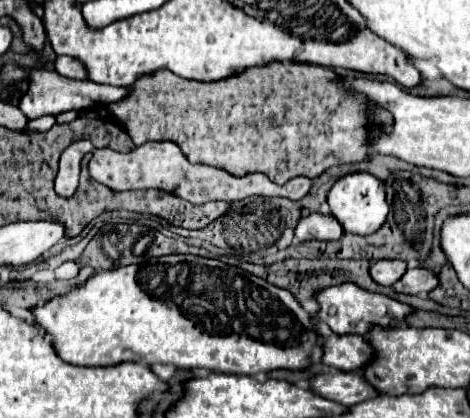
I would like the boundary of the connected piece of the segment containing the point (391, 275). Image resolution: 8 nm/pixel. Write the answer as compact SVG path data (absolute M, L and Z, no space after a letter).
M376 260L370 268L372 278L382 286L394 286L406 272L404 260Z

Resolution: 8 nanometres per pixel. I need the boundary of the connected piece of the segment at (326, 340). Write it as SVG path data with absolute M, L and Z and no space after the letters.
M358 334L322 336L322 350L322 362L344 372L360 370L360 364L368 360L368 344Z

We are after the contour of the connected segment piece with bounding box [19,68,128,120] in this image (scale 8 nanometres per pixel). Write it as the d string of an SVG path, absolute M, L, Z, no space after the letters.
M28 68L26 70L28 91L21 98L19 108L30 120L40 118L46 114L60 114L66 110L88 110L88 108L102 108L104 104L116 102L128 94L128 88L112 88L112 86L100 86L90 80L70 80L60 76L54 70L46 68Z

